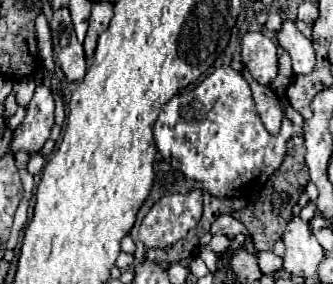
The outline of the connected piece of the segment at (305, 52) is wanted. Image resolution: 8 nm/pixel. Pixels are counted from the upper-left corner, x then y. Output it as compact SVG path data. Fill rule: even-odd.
M284 20L282 30L278 32L280 46L290 54L294 74L308 74L316 64L312 42L294 26L294 22Z

